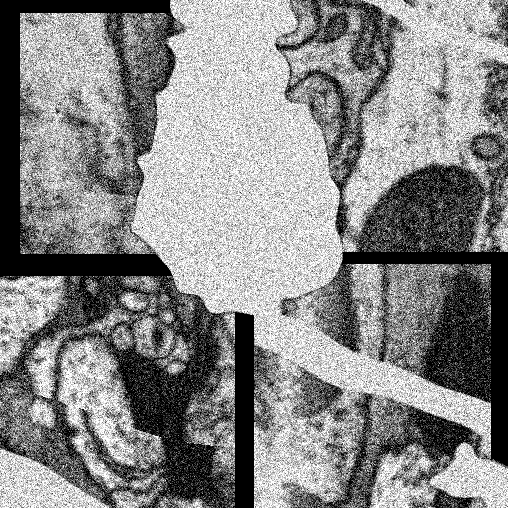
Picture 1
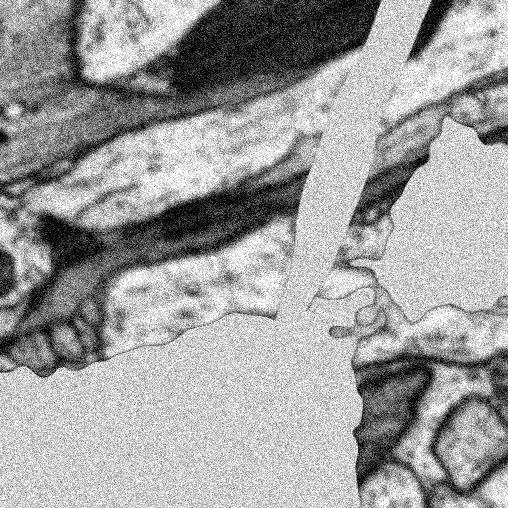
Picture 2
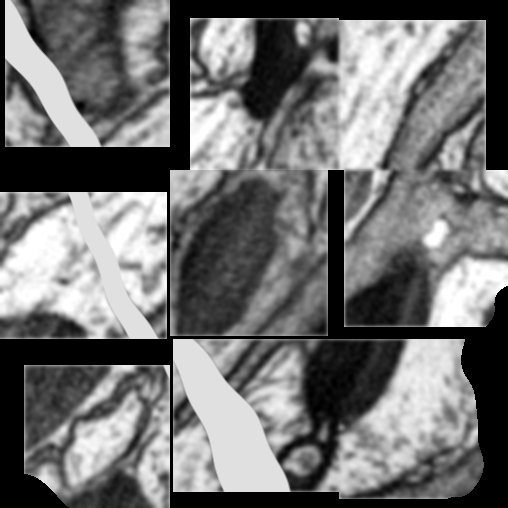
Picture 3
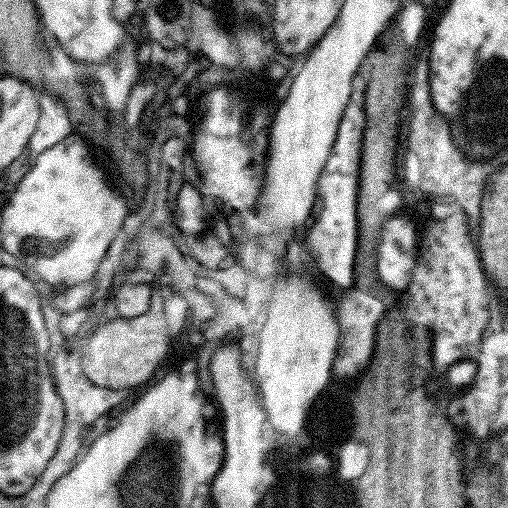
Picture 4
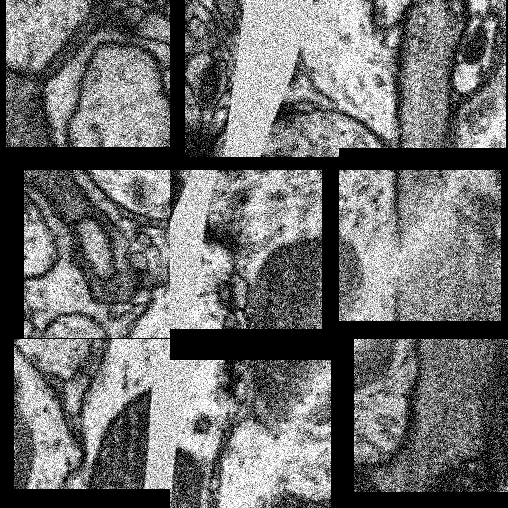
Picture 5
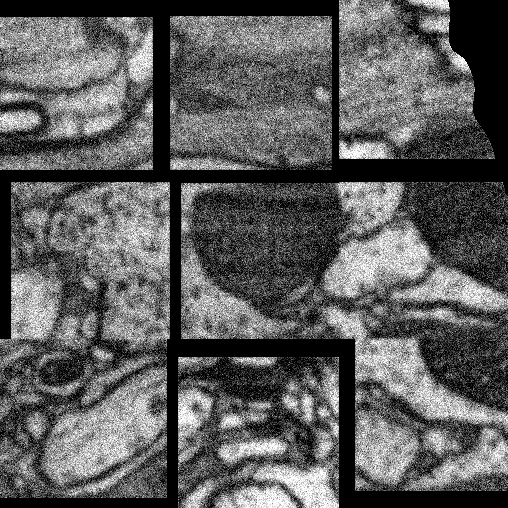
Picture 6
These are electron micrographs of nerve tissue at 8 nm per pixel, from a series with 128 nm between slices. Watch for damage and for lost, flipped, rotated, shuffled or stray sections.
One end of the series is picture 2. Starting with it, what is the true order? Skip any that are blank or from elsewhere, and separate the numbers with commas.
2, 3, 1, 5, 6, 4

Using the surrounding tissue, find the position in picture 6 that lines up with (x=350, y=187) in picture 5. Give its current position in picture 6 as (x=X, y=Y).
(x=146, y=225)

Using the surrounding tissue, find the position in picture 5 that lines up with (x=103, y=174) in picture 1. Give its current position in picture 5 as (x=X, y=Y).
(x=377, y=207)

